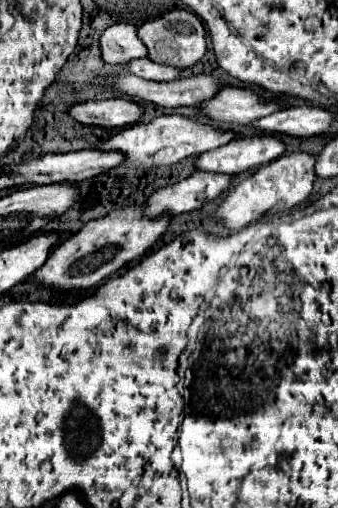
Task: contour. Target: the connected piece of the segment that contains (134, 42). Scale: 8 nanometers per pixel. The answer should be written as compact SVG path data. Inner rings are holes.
M113 24L101 36L101 56L107 64L127 64L129 60L145 58L149 52L137 36L135 24Z

